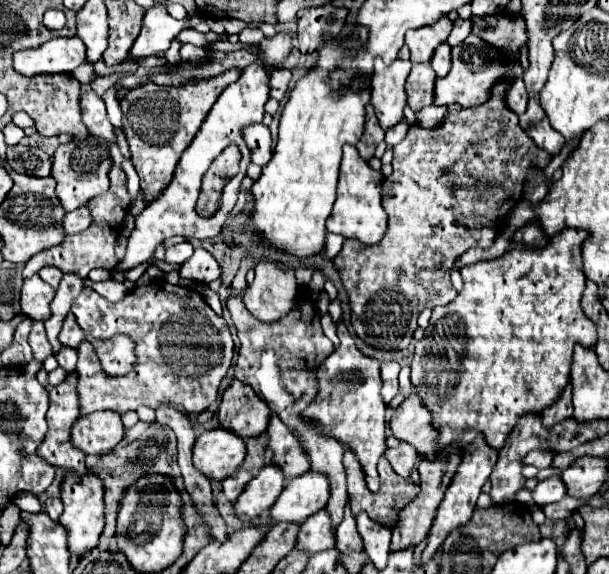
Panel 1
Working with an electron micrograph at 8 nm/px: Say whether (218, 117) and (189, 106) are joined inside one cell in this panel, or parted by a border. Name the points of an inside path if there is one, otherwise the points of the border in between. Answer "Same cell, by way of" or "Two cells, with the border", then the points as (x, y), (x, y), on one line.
Two cells, with the border (194, 138), (200, 130), (202, 123), (206, 120), (207, 114), (211, 111), (211, 106), (214, 106), (219, 94), (222, 94), (224, 90)

